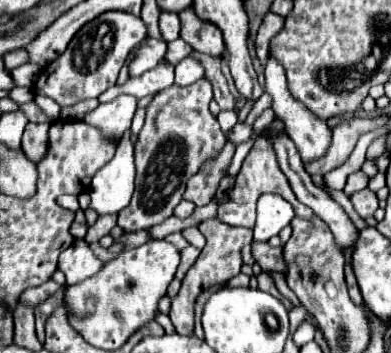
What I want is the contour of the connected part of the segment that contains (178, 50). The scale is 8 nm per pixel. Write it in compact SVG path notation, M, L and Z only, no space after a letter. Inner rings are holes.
M175 39L175 41L169 43L169 49L167 49L167 55L165 55L165 57L167 57L169 63L175 65L175 63L179 63L183 57L187 57L191 51L193 51L193 49L189 47L189 43L185 43L183 39Z

